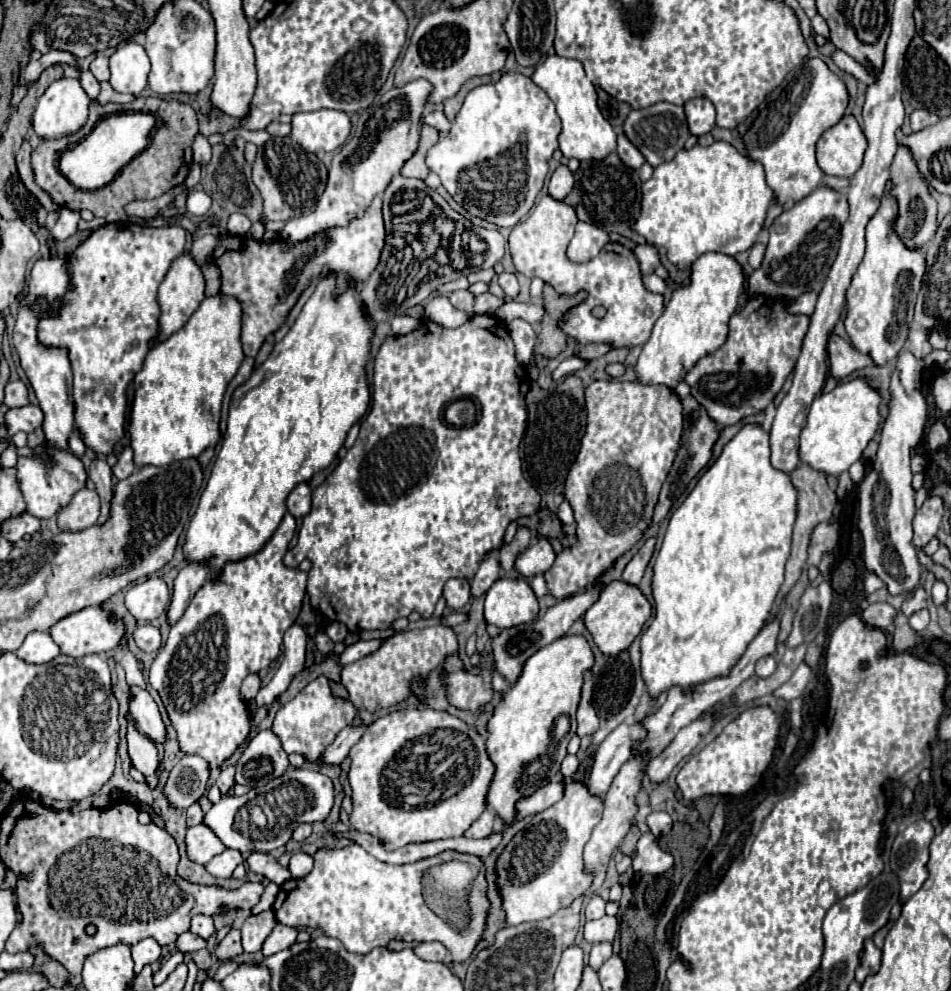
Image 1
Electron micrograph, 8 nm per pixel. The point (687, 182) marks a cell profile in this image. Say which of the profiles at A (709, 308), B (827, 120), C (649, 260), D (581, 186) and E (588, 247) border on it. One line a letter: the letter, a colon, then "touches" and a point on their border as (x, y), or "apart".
A: touches (712, 251)
B: touches (764, 173)
C: touches (652, 243)
D: touches (639, 215)
E: apart

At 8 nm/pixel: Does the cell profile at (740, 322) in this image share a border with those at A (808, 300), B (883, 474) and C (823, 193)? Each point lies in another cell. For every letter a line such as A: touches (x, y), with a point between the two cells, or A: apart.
A: touches (793, 313)
B: apart
C: touches (769, 296)

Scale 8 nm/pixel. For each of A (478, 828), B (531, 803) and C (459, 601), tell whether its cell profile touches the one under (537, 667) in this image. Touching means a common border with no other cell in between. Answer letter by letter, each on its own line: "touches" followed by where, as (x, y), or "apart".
A: touches (493, 811)
B: touches (527, 795)
C: apart

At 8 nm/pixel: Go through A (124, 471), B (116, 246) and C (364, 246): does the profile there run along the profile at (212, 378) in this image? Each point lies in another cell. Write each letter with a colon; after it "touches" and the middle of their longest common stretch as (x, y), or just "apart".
A: touches (133, 455)
B: touches (143, 361)
C: touches (241, 319)

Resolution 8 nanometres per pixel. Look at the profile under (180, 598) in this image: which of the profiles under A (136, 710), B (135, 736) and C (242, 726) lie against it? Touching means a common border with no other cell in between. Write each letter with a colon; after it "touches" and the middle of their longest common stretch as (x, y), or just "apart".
A: apart
B: apart
C: touches (190, 600)

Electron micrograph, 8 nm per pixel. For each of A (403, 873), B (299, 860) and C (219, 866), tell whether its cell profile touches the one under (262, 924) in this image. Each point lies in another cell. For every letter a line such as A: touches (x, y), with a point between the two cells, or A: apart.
A: touches (274, 915)
B: apart
C: apart

